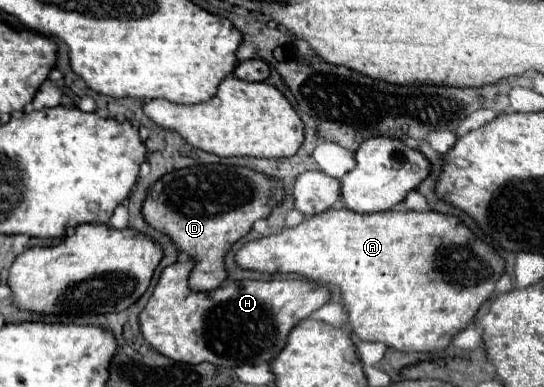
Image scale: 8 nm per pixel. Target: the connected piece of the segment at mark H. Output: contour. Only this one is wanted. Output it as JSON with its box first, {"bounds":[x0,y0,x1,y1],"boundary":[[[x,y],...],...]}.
{"bounds":[139,261,329,367],"boundary":[[[185,261],[185,263],[173,263],[169,267],[165,267],[161,271],[161,277],[153,289],[153,295],[151,299],[147,301],[145,309],[141,311],[139,315],[139,331],[143,335],[143,339],[147,341],[147,345],[163,355],[167,355],[169,359],[173,361],[179,361],[179,363],[203,363],[203,361],[209,361],[213,365],[219,365],[219,367],[239,367],[239,365],[255,365],[255,363],[267,363],[273,359],[273,355],[277,355],[281,351],[281,347],[285,345],[287,341],[287,335],[289,331],[301,321],[301,319],[307,319],[313,311],[317,311],[321,305],[325,305],[329,301],[329,291],[319,285],[319,283],[313,283],[313,281],[305,281],[305,279],[287,279],[287,281],[231,281],[223,287],[217,287],[209,293],[195,293],[195,291],[189,291],[187,289],[187,275],[191,271],[193,263],[191,261]]]}

